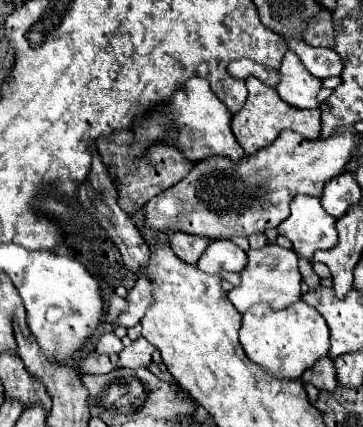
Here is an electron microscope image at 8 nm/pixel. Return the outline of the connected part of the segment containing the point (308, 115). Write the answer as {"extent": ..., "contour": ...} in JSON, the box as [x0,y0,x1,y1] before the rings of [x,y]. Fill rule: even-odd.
{"extent":[233,77,321,153],"contour":[[[249,77],[247,79],[247,101],[243,105],[241,111],[237,111],[233,115],[233,135],[237,139],[237,143],[243,147],[245,153],[255,153],[257,149],[263,149],[267,145],[271,145],[277,135],[285,129],[293,129],[295,133],[303,135],[305,139],[317,139],[321,135],[321,113],[319,109],[295,109],[291,105],[287,105],[275,89],[265,87],[257,77]]]}

